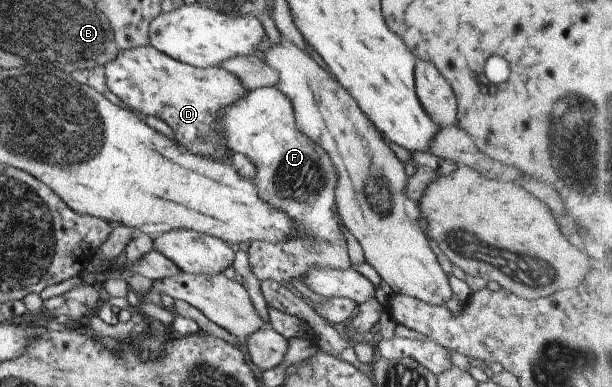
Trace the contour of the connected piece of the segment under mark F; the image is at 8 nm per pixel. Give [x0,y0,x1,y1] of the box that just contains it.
[214,87,351,285]

